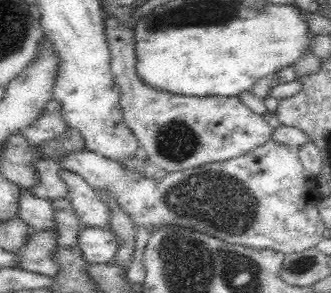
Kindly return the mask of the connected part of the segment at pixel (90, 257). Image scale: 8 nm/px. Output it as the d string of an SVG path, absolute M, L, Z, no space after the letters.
M83 226L79 234L79 248L90 264L110 264L118 254L118 240L108 227Z

